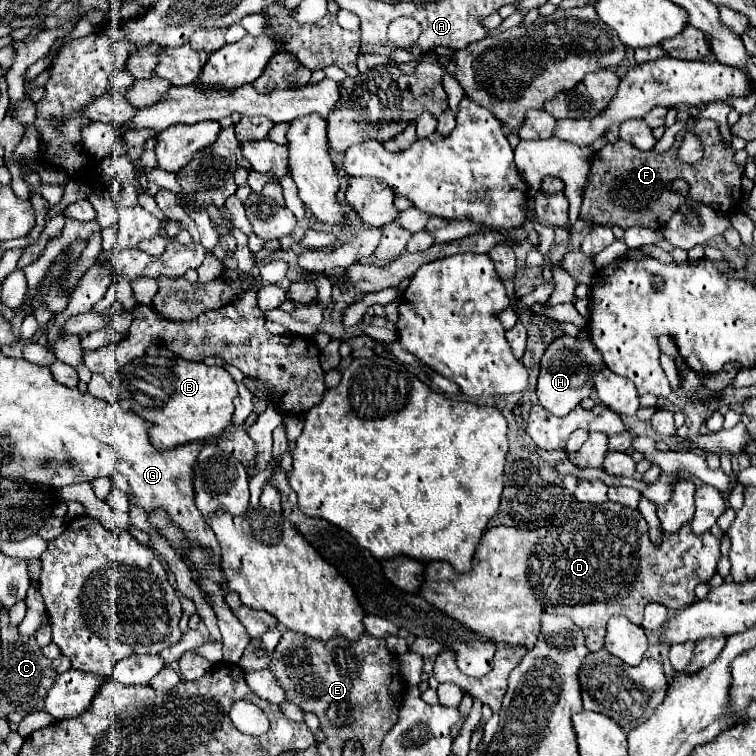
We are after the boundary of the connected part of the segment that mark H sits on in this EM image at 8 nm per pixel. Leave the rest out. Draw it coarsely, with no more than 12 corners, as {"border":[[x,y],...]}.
{"border":[[589,337],[547,345],[539,403],[569,415],[593,393],[605,363]]}

